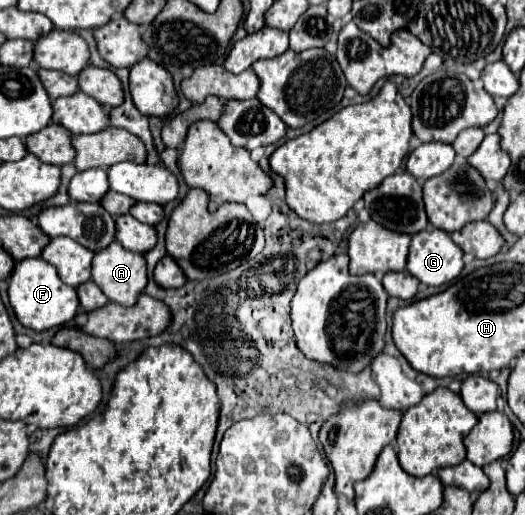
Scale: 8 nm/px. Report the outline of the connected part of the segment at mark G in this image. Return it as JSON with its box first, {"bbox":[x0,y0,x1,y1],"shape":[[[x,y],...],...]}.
{"bbox":[406,228,464,286],"shape":[[[426,228],[412,236],[406,270],[426,286],[442,286],[462,272],[462,256],[464,252],[452,242],[448,232]]]}

